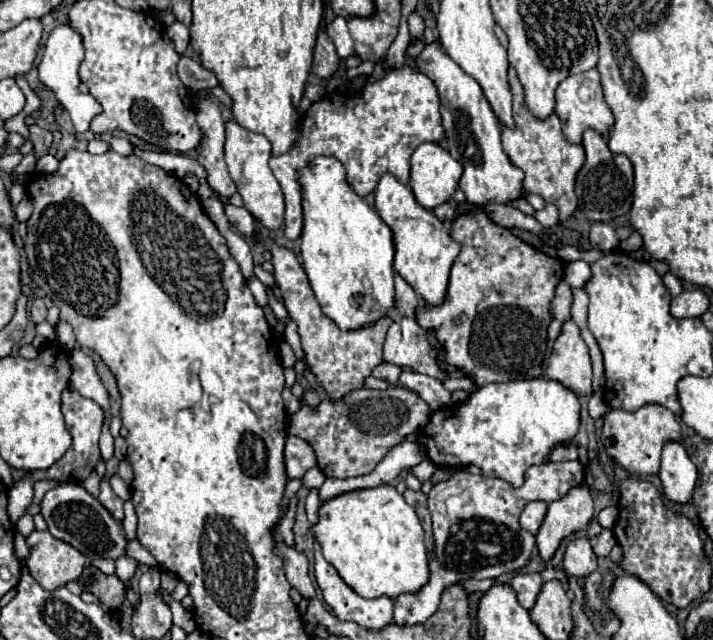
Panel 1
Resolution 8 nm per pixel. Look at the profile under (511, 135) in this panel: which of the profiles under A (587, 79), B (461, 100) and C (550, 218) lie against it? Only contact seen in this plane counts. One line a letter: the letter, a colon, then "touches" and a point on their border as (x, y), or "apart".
A: touches (563, 132)
B: touches (509, 157)
C: touches (557, 209)

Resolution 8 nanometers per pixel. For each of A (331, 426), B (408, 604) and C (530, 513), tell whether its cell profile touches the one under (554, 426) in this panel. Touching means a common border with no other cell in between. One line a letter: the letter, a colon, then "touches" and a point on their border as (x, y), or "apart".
A: touches (426, 423)
B: touches (511, 483)
C: apart

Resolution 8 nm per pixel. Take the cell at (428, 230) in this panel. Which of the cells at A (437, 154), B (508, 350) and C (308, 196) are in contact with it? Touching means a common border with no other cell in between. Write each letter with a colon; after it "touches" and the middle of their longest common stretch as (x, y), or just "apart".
A: touches (417, 200)
B: touches (451, 266)
C: touches (392, 236)

